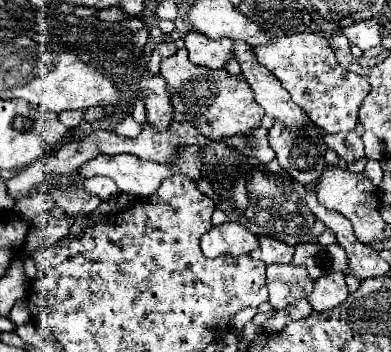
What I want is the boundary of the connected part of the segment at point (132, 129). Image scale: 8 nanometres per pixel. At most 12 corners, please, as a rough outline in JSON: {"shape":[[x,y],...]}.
{"shape":[[132,116],[116,126],[114,132],[128,138],[140,134],[140,126]]}

